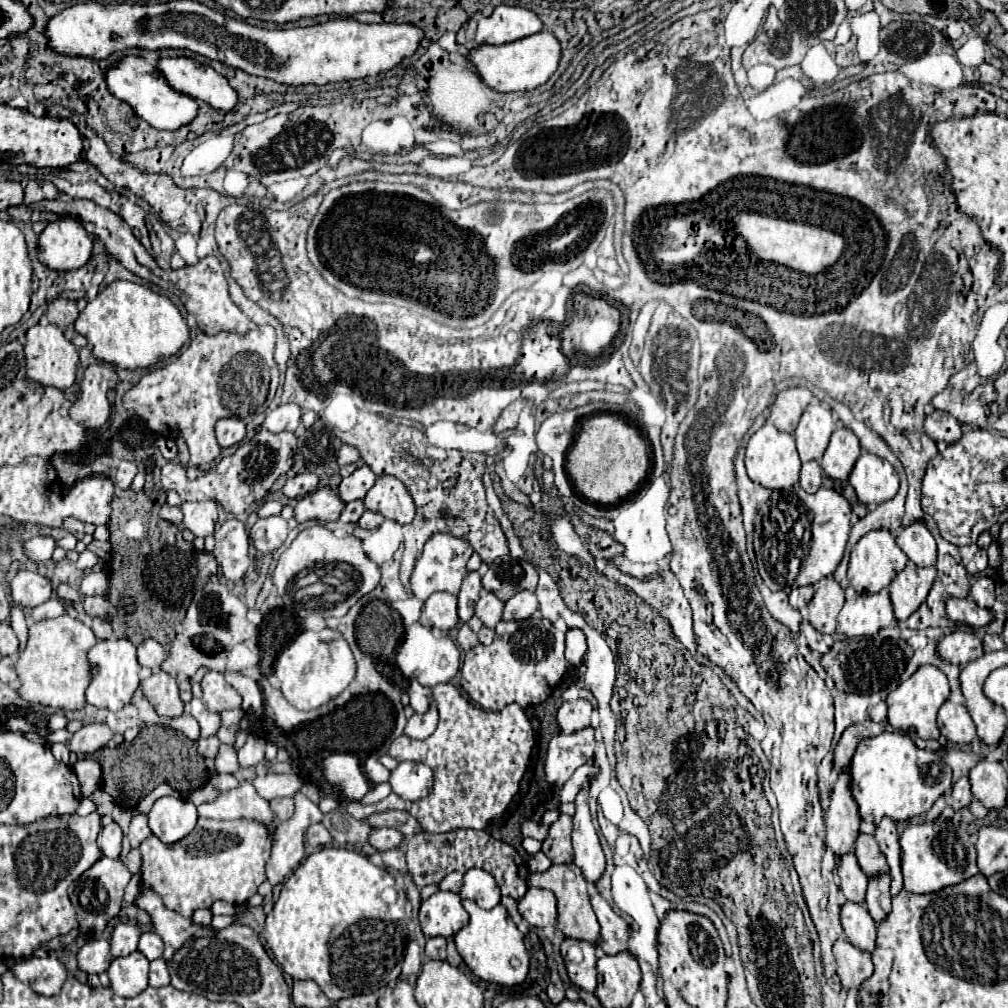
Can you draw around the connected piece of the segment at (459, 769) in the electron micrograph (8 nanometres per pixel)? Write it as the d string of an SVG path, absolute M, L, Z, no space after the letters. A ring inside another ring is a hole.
M437 684L433 688L435 704L439 710L437 730L425 740L413 740L409 736L399 736L393 740L389 748L389 756L395 760L415 760L433 768L433 788L427 798L421 798L411 804L409 814L419 822L425 832L441 834L457 828L485 828L491 820L501 818L507 810L511 798L519 790L519 782L527 770L531 748L533 748L533 728L527 720L523 708L519 704L507 704L499 712L487 712L473 706L469 700L461 696L461 692L453 684Z

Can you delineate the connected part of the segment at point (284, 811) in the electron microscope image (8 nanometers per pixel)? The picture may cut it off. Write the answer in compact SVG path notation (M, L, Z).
M275 798L275 800L271 800L269 804L271 804L277 820L283 822L283 820L289 820L289 818L293 816L293 810L295 810L293 798Z

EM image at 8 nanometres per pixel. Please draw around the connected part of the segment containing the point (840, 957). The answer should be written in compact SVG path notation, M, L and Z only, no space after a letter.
M837 940L833 946L833 954L837 960L837 976L847 992L859 990L861 984L873 974L871 954L855 948L847 940Z

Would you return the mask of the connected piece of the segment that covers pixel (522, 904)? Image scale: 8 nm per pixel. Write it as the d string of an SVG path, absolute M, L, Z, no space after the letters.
M527 890L527 894L517 900L517 906L519 914L529 922L529 926L545 928L557 922L557 900L553 892L545 894L543 890Z

